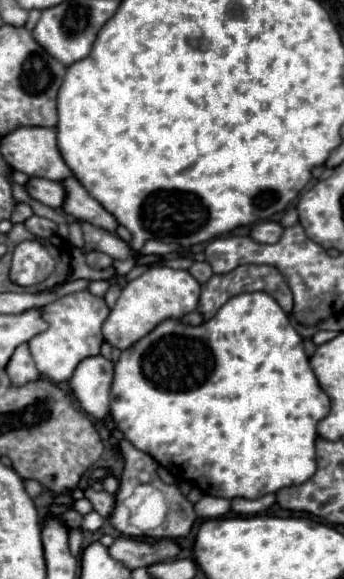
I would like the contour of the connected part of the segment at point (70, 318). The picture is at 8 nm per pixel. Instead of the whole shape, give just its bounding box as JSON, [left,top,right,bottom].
[28,289,110,383]

